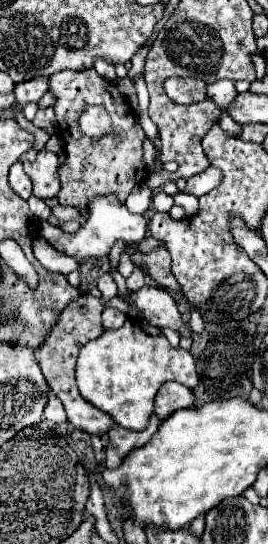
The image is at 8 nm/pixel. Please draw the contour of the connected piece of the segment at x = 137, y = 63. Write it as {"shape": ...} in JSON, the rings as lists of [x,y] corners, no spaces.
{"shape":[[[146,43],[146,45],[144,45],[144,47],[134,55],[134,59],[132,59],[132,71],[130,71],[130,77],[134,77],[134,75],[142,73],[144,59],[146,59],[146,55],[148,55],[148,49],[150,49],[150,43]]]}

